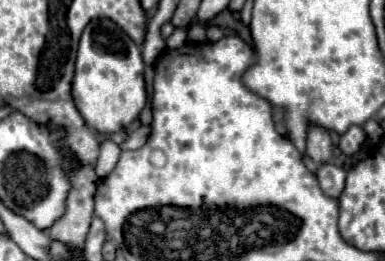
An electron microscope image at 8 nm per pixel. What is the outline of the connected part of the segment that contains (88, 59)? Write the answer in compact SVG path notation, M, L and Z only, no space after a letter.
M95 18L85 26L75 60L73 100L85 122L101 134L125 130L145 106L141 48L113 20Z

